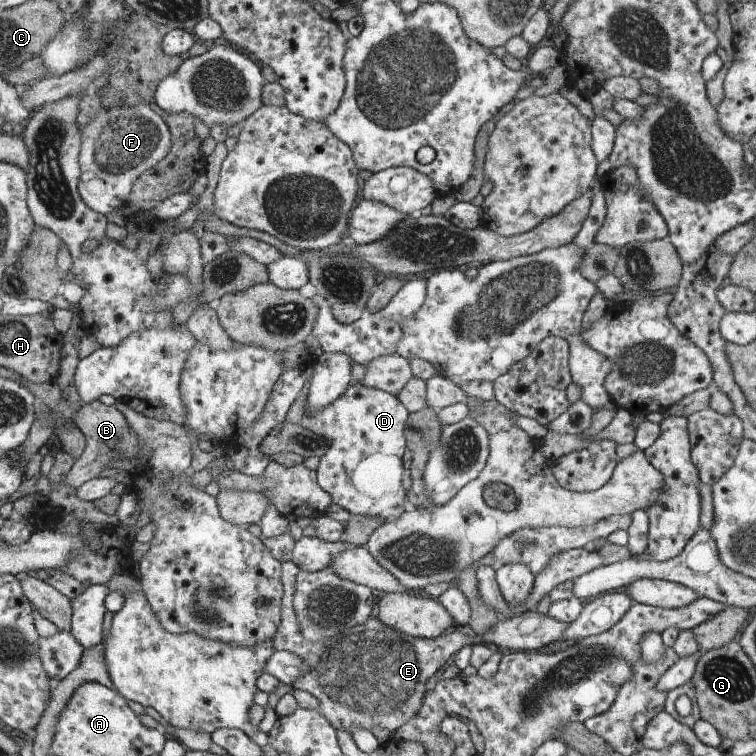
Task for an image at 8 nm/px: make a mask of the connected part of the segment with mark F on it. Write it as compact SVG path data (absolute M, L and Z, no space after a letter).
M117 103L110 109L101 109L93 121L82 128L82 147L80 151L80 194L87 206L96 213L106 215L117 209L128 206L127 199L134 194L134 186L138 186L138 178L146 178L147 172L154 173L154 168L170 151L171 133L164 118L145 103L137 103L135 106L121 107Z

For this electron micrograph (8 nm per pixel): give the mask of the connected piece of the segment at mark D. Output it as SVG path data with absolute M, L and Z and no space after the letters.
M352 382L345 394L322 411L312 415L304 414L300 425L318 436L331 440L326 452L319 458L316 471L317 481L322 490L332 496L334 504L338 504L342 510L347 510L351 515L383 517L385 520L396 519L404 512L404 502L407 498L402 486L404 474L402 456L404 452L408 452L404 433L409 417L408 408L396 396L363 386L360 382Z

